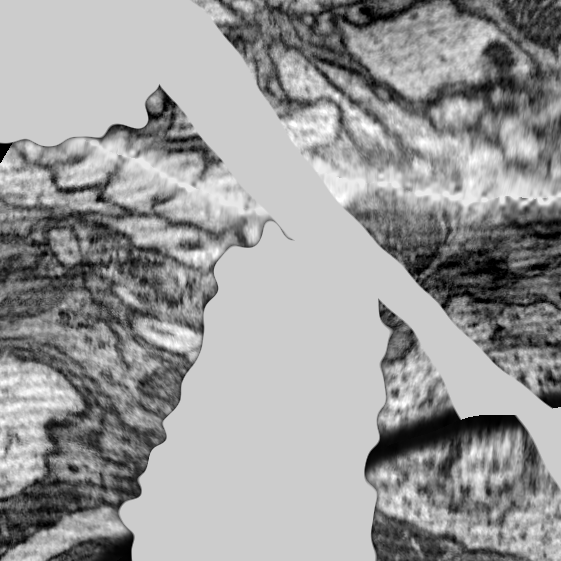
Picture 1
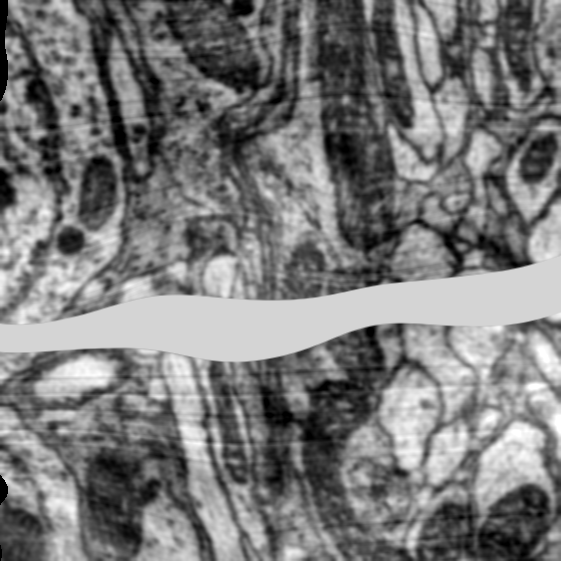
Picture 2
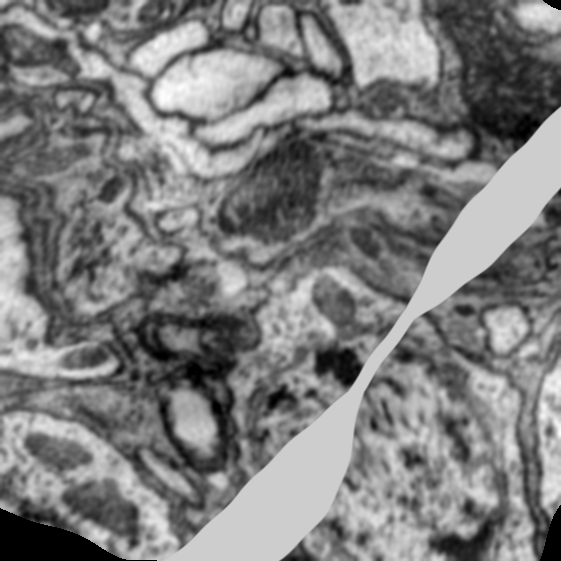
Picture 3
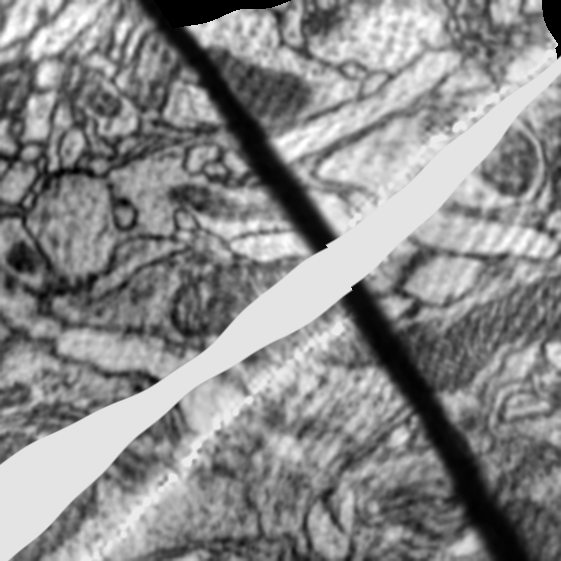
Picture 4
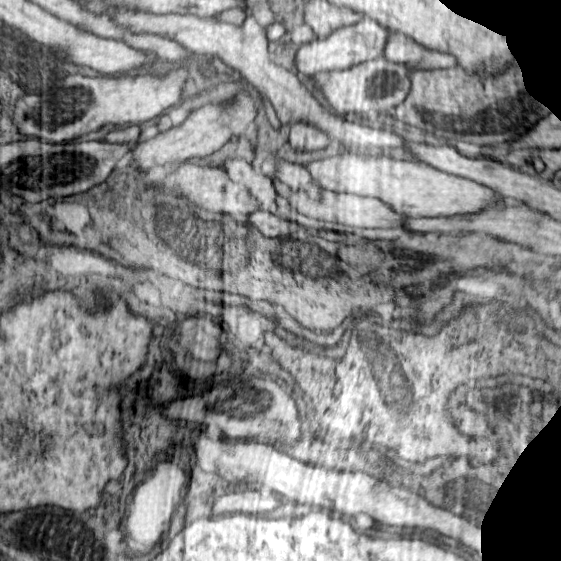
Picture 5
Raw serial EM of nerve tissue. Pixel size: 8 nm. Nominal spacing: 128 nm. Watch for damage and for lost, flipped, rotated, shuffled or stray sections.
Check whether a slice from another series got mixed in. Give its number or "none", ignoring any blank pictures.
none

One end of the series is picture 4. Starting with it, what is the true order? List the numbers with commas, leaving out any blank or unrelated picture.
4, 2, 5, 1, 3

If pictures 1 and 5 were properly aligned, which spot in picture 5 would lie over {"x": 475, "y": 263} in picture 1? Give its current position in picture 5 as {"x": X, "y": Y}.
{"x": 116, "y": 223}

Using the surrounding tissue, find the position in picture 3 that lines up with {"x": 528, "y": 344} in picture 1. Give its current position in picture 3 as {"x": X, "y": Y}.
{"x": 401, "y": 394}

